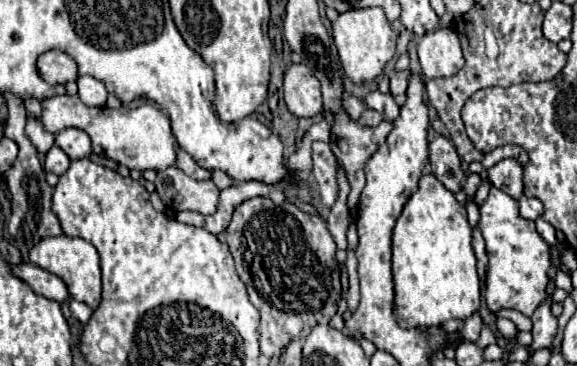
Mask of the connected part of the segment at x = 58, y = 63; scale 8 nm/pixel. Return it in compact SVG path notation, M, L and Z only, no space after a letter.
M49 50L43 52L37 60L37 70L49 84L67 84L69 80L77 80L77 64L75 60L61 52L61 50Z

